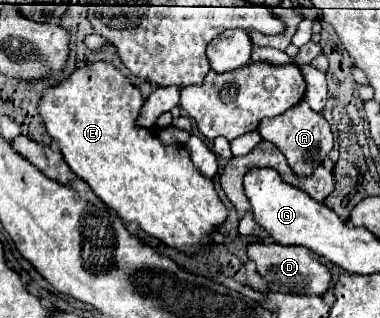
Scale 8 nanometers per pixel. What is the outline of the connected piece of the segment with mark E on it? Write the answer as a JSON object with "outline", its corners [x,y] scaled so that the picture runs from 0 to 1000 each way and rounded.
{"outline":[[[242,192],[221,211],[200,211],[184,242],[121,280],[100,318],[100,362],[116,381],[121,418],[153,443],[179,525],[221,563],[289,657],[326,695],[363,701],[374,726],[442,777],[505,796],[553,758],[553,733],[595,689],[595,651],[568,613],[563,575],[511,525],[484,456],[432,456],[411,406],[384,406],[358,387],[374,324],[374,286],[347,267],[311,211],[279,192]]]}

